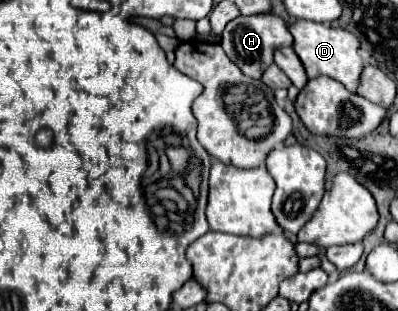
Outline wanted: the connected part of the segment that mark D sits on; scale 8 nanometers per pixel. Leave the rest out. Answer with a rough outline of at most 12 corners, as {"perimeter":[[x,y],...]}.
{"perimeter":[[297,20],[289,32],[309,78],[357,92],[363,72],[351,32]]}

